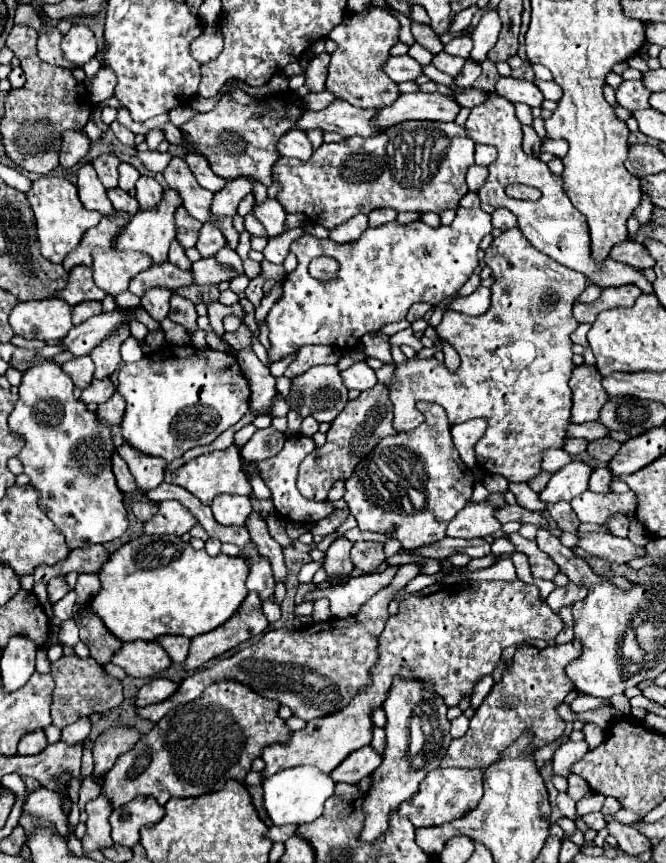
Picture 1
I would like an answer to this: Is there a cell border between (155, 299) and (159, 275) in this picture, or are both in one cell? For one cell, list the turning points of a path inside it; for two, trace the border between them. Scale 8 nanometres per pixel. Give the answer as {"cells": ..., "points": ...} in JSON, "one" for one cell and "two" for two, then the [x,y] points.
{"cells":"two","points":[[141,297],[147,291],[157,287],[166,288],[166,290],[170,290],[173,293]]}

